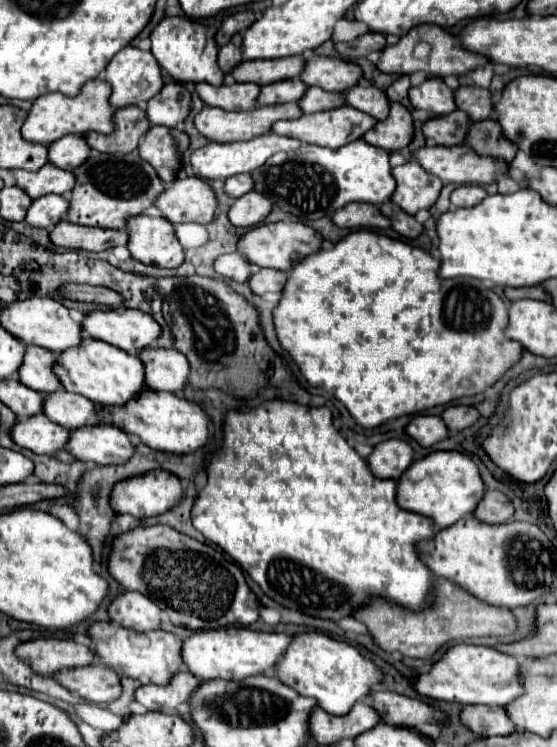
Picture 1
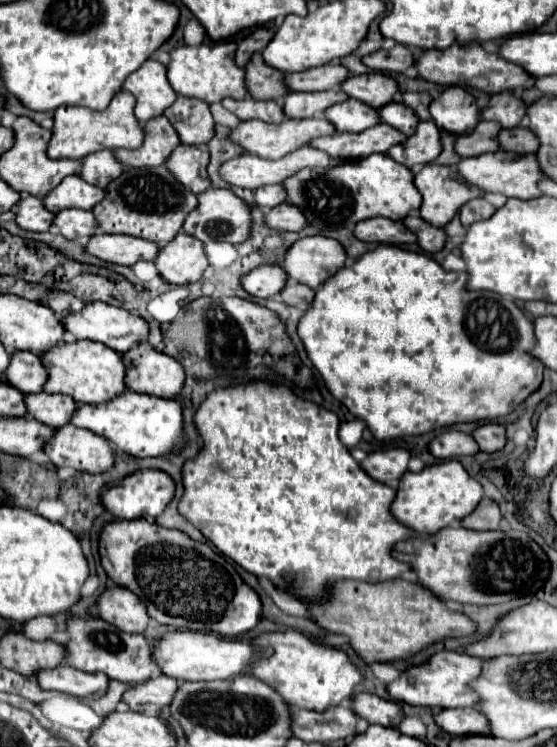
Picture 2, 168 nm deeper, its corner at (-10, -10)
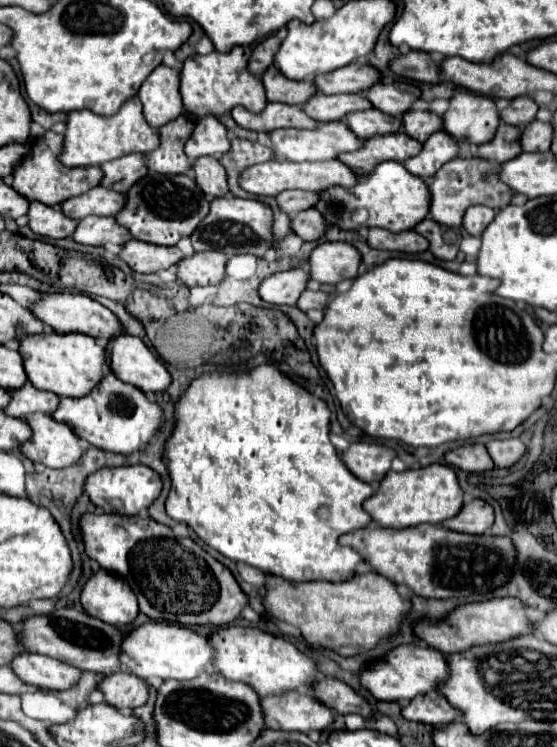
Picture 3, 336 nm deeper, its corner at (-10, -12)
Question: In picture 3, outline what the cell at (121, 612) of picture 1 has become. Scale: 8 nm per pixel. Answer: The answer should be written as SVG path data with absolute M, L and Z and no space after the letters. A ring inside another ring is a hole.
M102 568L84 584L80 602L86 614L112 626L126 626L138 616L138 602L132 588Z

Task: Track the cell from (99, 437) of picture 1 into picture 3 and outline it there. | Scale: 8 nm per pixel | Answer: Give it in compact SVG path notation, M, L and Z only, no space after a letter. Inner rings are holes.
M42 414L24 416L24 418L26 418L26 424L30 424L30 428L32 428L32 438L26 440L26 444L22 444L20 452L34 464L44 464L46 468L66 468L82 456L82 452L84 452L82 444L78 440L78 436L66 424L60 424L52 416L42 416Z

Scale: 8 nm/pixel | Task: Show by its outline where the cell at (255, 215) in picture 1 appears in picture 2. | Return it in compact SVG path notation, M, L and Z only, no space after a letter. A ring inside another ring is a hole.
M282 202L264 214L264 224L276 232L286 232L286 230L298 232L306 224L306 218L296 206Z

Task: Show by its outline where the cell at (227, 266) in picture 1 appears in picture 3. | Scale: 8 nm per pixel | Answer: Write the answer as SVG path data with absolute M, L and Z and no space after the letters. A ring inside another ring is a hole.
M302 268L272 274L260 284L260 298L274 306L296 306L298 296L306 290L308 278L310 274Z

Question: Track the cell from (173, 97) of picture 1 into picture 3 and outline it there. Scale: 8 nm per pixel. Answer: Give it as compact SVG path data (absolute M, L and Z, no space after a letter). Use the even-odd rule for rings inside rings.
M204 116L196 122L196 128L186 142L186 156L190 160L202 158L202 156L222 156L230 150L228 130L224 124L214 116Z

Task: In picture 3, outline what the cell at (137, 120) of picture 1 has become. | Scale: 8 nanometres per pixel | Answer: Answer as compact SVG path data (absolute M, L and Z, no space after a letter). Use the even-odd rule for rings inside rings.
M178 116L160 130L160 146L146 154L148 170L162 174L186 174L192 170L192 162L184 154L184 144L194 132L194 120Z

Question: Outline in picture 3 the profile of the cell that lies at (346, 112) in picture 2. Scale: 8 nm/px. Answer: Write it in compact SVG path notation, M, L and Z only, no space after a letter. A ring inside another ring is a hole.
M376 108L364 110L364 112L352 112L346 116L346 124L350 130L360 136L362 140L368 140L370 136L384 136L384 134L394 134L400 132L402 128L402 118L384 114Z

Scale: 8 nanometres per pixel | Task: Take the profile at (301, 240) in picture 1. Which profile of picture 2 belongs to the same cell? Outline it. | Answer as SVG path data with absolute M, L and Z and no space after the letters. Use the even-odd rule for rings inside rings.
M310 236L296 240L278 258L278 266L288 278L318 288L338 268L344 266L346 252L342 244L326 236Z

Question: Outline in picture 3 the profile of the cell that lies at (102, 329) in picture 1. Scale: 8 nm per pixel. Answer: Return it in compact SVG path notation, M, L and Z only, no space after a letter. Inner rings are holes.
M52 292L52 294L38 294L38 300L32 302L30 312L34 312L34 316L38 316L38 320L42 320L46 326L50 326L56 332L82 332L88 334L96 340L110 340L116 334L122 332L122 326L118 322L118 318L102 304L98 304L96 300L92 300L86 294L70 294L70 292Z

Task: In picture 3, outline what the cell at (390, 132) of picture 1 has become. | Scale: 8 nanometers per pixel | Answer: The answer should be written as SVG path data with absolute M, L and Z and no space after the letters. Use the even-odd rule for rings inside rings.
M444 130L432 134L422 152L414 158L408 158L404 162L404 166L414 174L414 176L420 176L420 178L432 178L438 168L442 168L442 164L450 162L452 158L458 156L458 142Z

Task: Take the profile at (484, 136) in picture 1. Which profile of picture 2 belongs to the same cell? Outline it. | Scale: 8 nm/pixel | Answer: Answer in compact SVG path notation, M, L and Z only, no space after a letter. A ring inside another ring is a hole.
M528 128L500 130L498 144L500 144L500 150L516 152L516 154L532 154L538 150L538 138Z

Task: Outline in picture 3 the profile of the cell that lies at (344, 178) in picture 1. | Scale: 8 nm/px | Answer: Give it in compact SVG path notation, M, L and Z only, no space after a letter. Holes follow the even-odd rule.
M382 162L370 176L358 178L358 184L354 188L328 188L320 192L320 202L316 204L316 210L322 212L330 226L340 226L344 230L356 230L357 224L402 232L412 230L428 216L430 190L422 178L410 174L400 162Z

